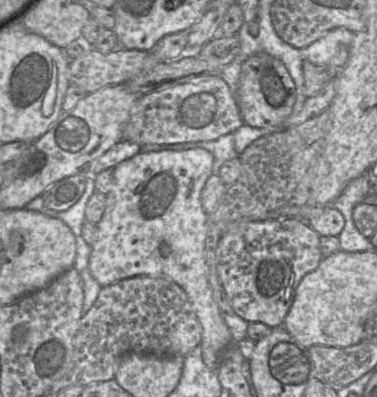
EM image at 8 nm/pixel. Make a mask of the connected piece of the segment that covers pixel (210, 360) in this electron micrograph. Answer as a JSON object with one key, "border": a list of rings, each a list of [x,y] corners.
{"border":[[[202,148],[182,151],[139,152],[113,168],[114,183],[106,196],[106,209],[97,223],[98,237],[91,246],[89,270],[102,286],[136,276],[164,278],[178,284],[187,294],[202,327],[202,357],[205,365],[216,372],[224,349],[233,340],[223,314],[215,301],[207,273],[205,241],[208,214],[201,204],[202,189],[213,173],[213,155]]]}

